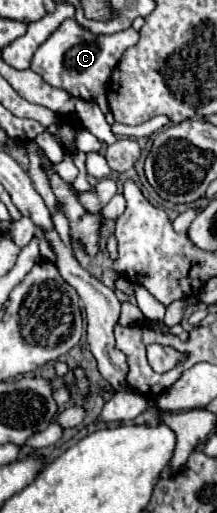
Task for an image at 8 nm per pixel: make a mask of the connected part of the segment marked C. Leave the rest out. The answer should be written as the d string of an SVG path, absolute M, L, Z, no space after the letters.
M70 18L70 20L64 20L58 26L58 30L34 52L30 70L40 74L44 82L48 82L50 86L62 88L76 98L96 100L100 94L106 92L110 74L116 68L122 54L126 52L126 48L134 46L138 38L140 36L134 28L128 28L110 36L96 36L90 30L78 26L74 18Z

